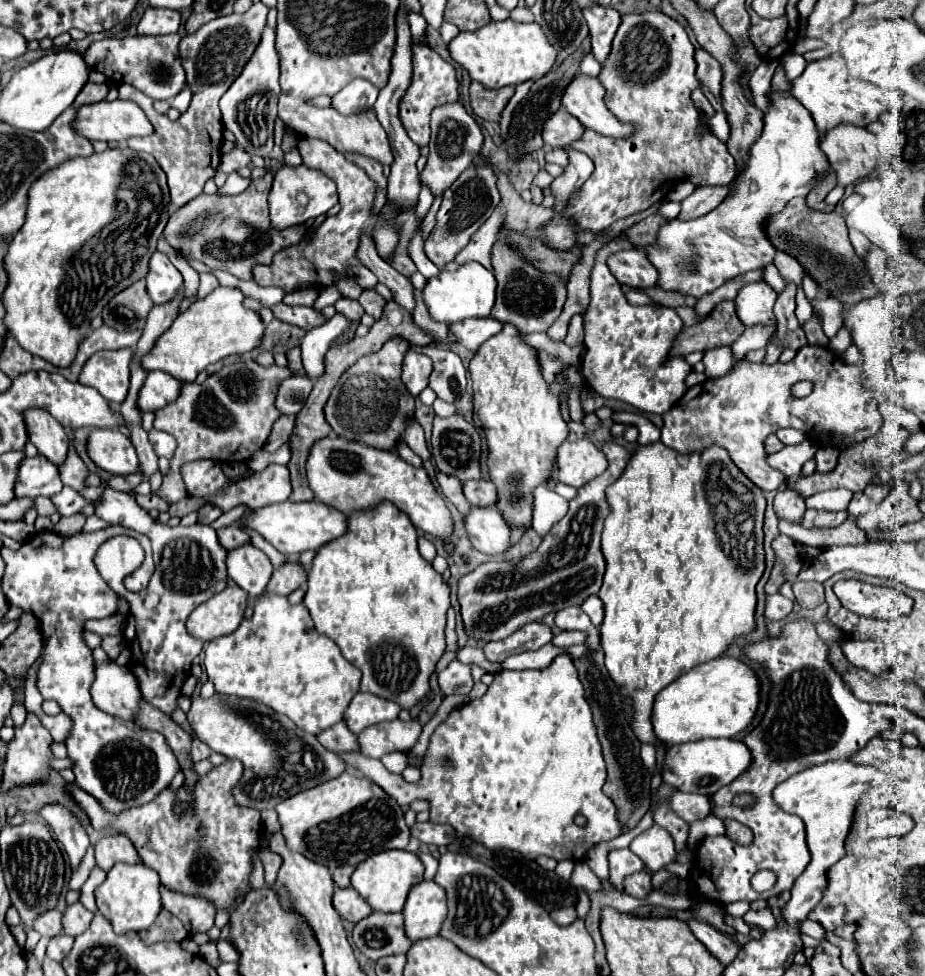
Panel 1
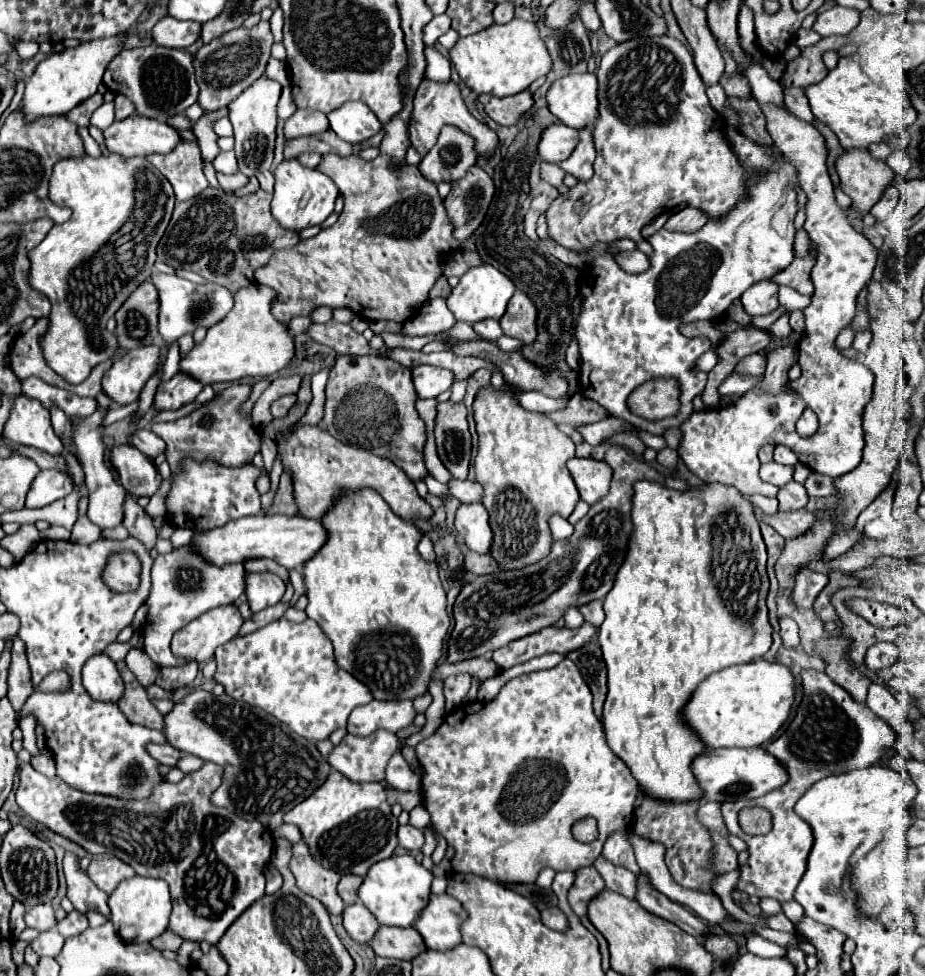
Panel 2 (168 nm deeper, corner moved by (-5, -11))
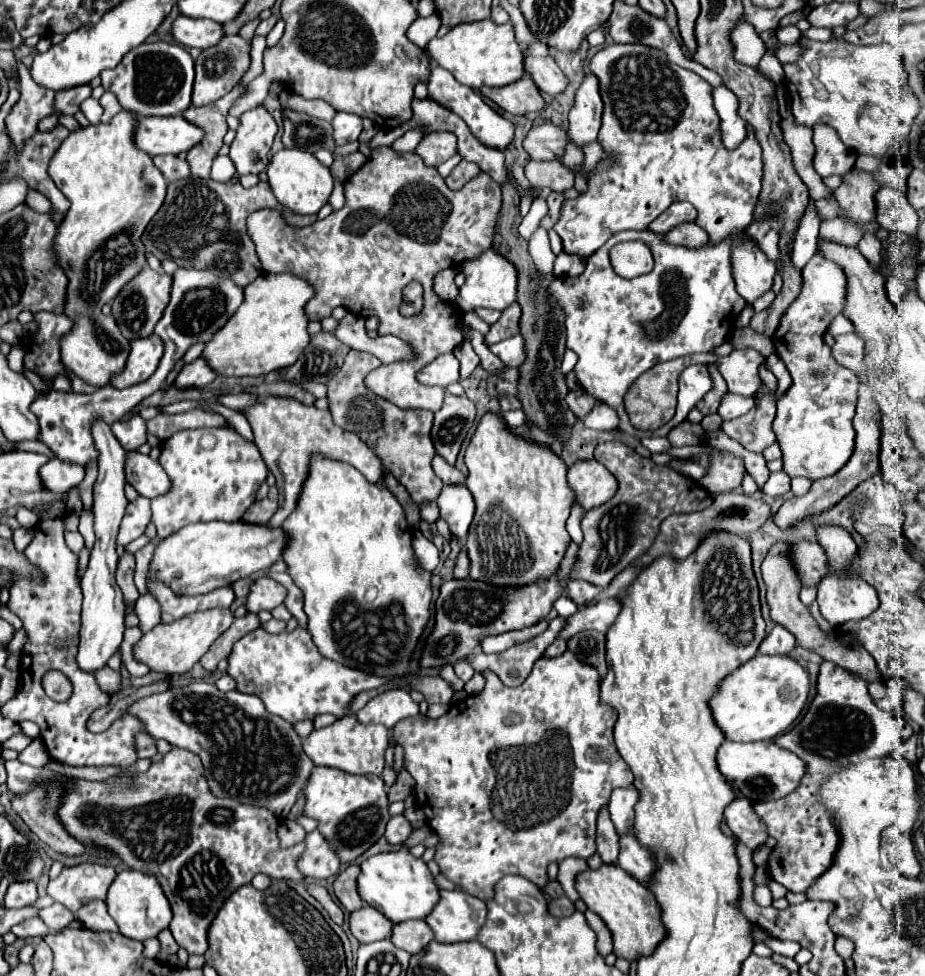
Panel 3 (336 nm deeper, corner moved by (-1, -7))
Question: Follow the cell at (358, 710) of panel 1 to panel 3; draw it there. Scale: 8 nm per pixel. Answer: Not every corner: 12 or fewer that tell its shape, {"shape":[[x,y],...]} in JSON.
{"shape":[[387,690],[359,712],[361,724],[393,728],[417,716],[407,690]]}

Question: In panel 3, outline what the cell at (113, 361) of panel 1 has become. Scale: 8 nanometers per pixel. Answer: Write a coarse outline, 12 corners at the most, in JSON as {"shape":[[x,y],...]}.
{"shape":[[157,334],[131,340],[125,372],[113,386],[129,388],[157,370],[165,348]]}

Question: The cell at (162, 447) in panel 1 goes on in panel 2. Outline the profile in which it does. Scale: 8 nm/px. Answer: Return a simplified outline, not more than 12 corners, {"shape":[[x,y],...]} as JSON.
{"shape":[[137,428],[129,444],[151,460],[165,452],[165,442],[147,428]]}

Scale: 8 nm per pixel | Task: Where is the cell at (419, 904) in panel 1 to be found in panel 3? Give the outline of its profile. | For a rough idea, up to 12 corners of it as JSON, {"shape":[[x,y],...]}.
{"shape":[[441,890],[425,918],[437,942],[475,940],[487,904],[463,890]]}

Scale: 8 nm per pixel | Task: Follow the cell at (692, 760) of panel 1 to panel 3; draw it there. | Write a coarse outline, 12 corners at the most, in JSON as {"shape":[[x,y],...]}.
{"shape":[[725,740],[721,774],[737,798],[783,798],[805,762],[775,740]]}

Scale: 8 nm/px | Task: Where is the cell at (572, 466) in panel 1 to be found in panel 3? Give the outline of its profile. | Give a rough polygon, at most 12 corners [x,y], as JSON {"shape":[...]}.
{"shape":[[597,460],[567,472],[575,504],[585,512],[617,492],[615,476]]}

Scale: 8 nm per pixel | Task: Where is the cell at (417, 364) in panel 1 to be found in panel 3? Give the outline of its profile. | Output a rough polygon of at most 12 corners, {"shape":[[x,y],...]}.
{"shape":[[441,354],[417,374],[425,386],[459,380],[459,360]]}

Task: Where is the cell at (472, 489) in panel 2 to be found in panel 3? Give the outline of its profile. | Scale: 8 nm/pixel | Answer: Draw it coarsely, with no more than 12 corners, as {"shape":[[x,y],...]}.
{"shape":[[441,456],[433,470],[443,484],[461,484],[465,476]]}

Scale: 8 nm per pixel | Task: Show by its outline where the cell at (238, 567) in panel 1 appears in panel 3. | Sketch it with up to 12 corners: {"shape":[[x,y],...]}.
{"shape":[[265,576],[251,584],[245,606],[253,614],[283,604],[287,590]]}

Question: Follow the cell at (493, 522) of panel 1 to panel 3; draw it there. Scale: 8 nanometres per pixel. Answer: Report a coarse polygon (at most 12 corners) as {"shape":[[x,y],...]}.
{"shape":[[465,484],[443,486],[437,498],[451,534],[465,540],[475,502]]}

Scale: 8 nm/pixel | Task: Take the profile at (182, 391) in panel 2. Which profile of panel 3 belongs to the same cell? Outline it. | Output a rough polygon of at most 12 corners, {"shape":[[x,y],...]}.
{"shape":[[203,358],[183,366],[175,386],[205,388],[217,372]]}

